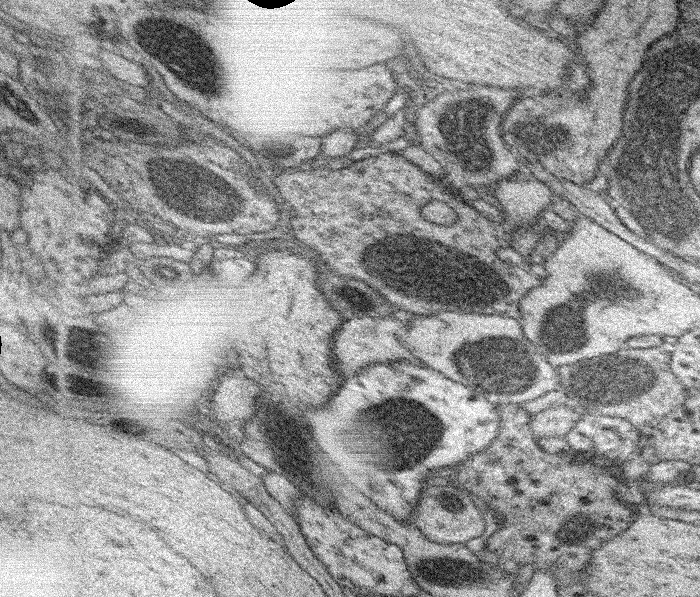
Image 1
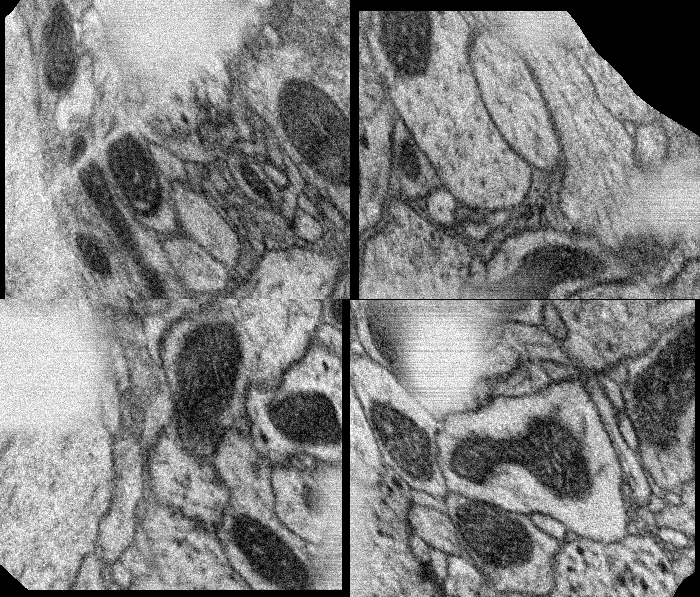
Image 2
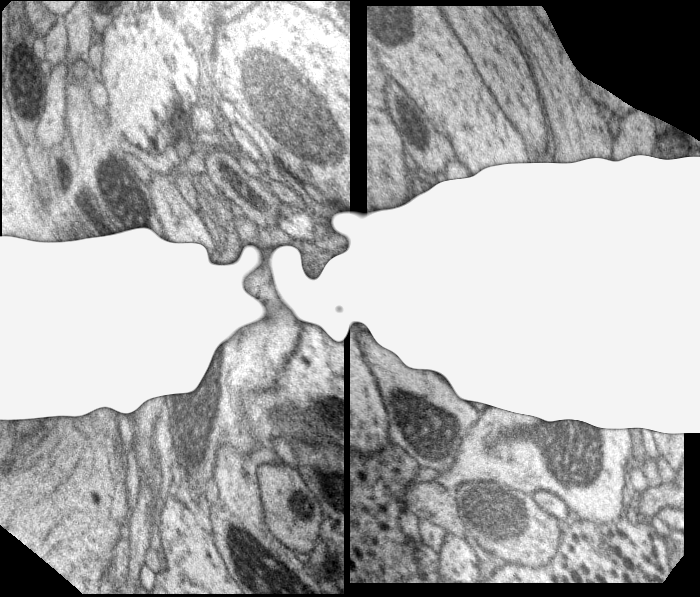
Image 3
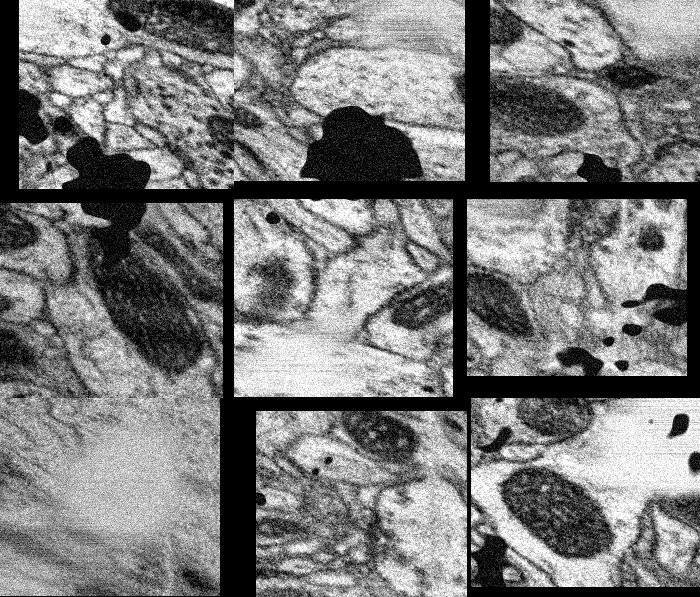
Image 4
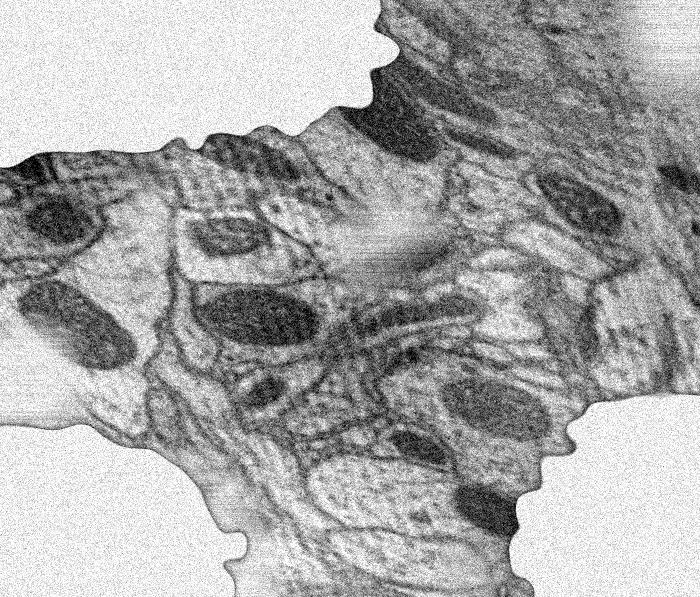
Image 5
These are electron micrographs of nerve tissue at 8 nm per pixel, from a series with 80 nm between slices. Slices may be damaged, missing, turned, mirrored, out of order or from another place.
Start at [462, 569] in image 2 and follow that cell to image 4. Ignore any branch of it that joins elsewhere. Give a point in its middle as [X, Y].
[87, 113]

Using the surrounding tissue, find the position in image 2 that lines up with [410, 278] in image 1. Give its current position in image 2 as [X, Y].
[384, 330]

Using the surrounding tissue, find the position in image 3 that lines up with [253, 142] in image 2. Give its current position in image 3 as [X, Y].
[221, 126]

